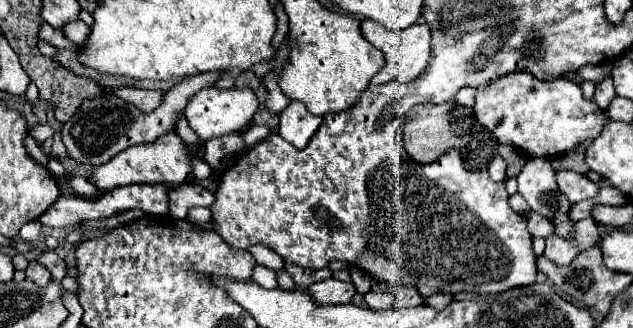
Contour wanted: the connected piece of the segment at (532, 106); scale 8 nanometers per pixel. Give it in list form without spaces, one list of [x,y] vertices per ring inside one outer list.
[[[526,70],[510,72],[486,86],[474,88],[474,116],[500,144],[520,148],[532,158],[556,158],[594,140],[606,126],[606,112],[584,98],[578,84],[566,78],[538,80]]]

